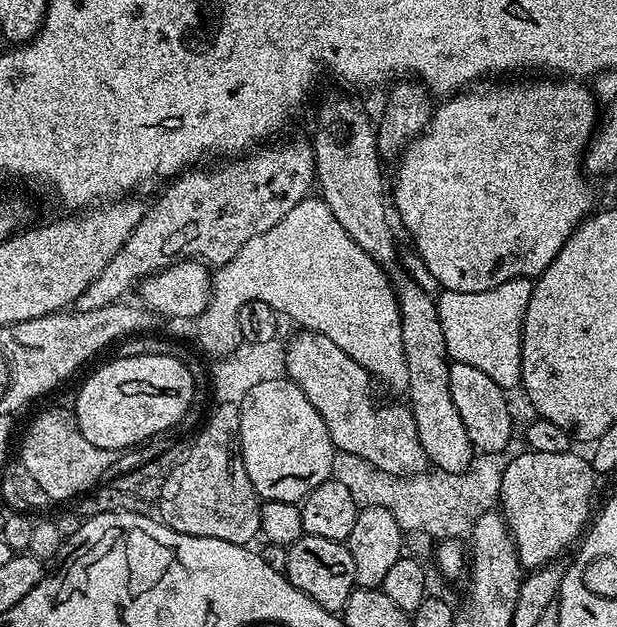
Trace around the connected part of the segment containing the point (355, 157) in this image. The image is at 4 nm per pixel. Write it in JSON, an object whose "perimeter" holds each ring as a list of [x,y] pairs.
{"perimeter":[[[335,96],[328,104],[319,108],[319,133],[313,136],[315,150],[315,178],[317,192],[323,201],[333,210],[333,218],[341,222],[349,238],[365,250],[373,262],[389,273],[389,284],[399,295],[397,311],[401,314],[401,342],[405,346],[405,366],[409,366],[409,382],[405,393],[413,414],[413,422],[417,426],[417,434],[421,438],[421,446],[425,450],[428,461],[438,471],[458,474],[471,468],[477,453],[469,442],[469,434],[465,434],[465,425],[461,423],[461,414],[457,414],[457,406],[453,406],[453,394],[449,394],[449,370],[452,361],[447,355],[445,334],[441,330],[441,318],[437,314],[437,300],[430,296],[401,265],[398,264],[399,248],[395,245],[395,232],[387,221],[387,204],[383,201],[383,172],[379,169],[381,157],[379,144],[375,141],[377,128],[367,117],[367,112],[351,96]]]}

